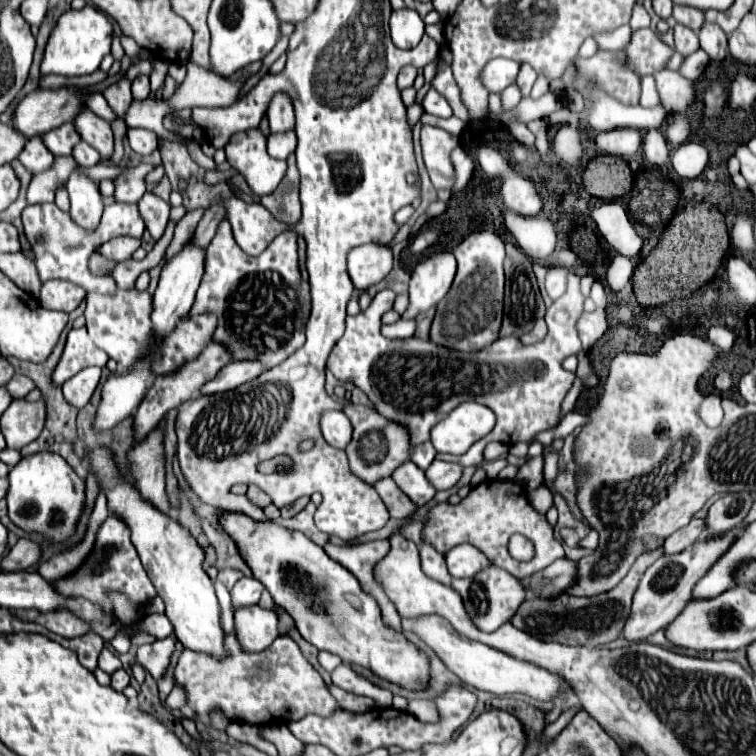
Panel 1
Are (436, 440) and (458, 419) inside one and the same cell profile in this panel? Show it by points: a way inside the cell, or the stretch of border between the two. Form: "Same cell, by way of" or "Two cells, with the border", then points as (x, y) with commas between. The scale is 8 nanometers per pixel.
Same cell, by way of (447, 430)

